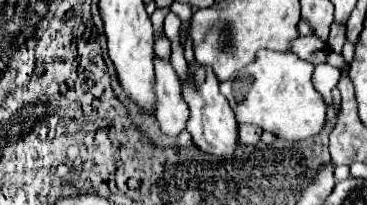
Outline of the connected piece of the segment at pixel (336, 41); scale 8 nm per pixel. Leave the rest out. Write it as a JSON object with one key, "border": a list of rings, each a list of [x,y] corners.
{"border":[[[332,23],[330,35],[328,35],[328,45],[330,45],[334,51],[338,51],[338,49],[342,49],[344,41],[346,41],[346,25]]]}

